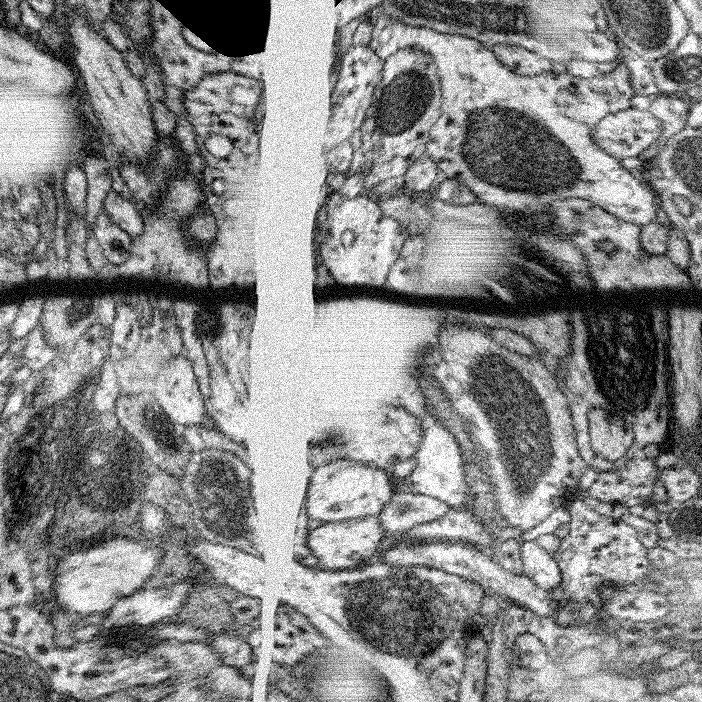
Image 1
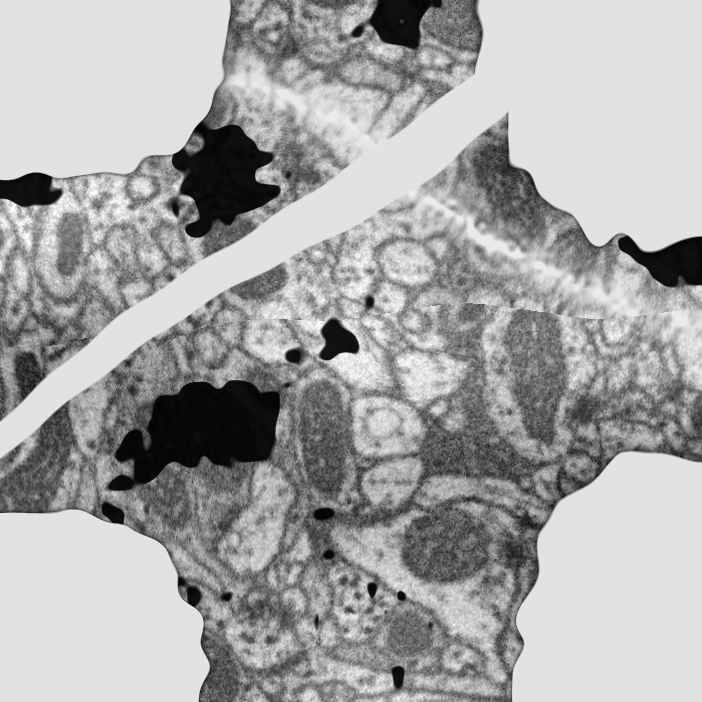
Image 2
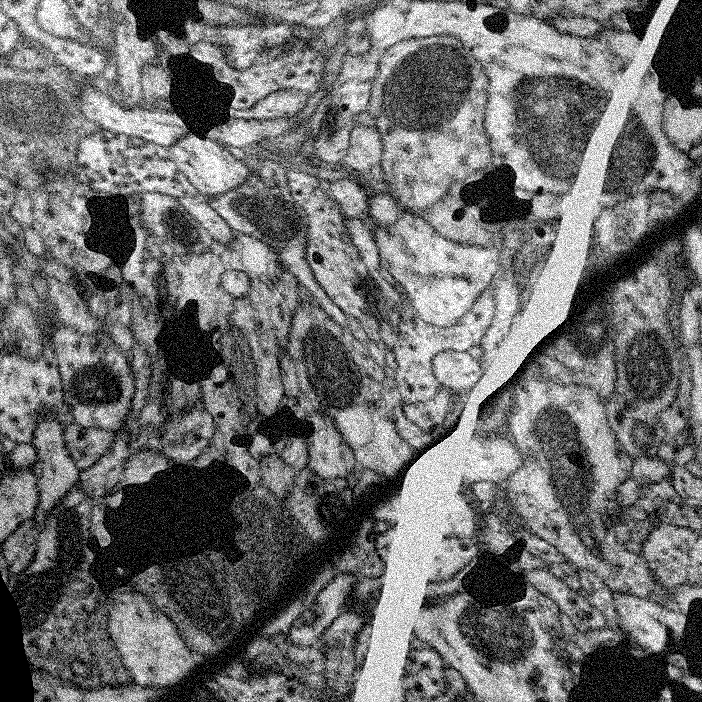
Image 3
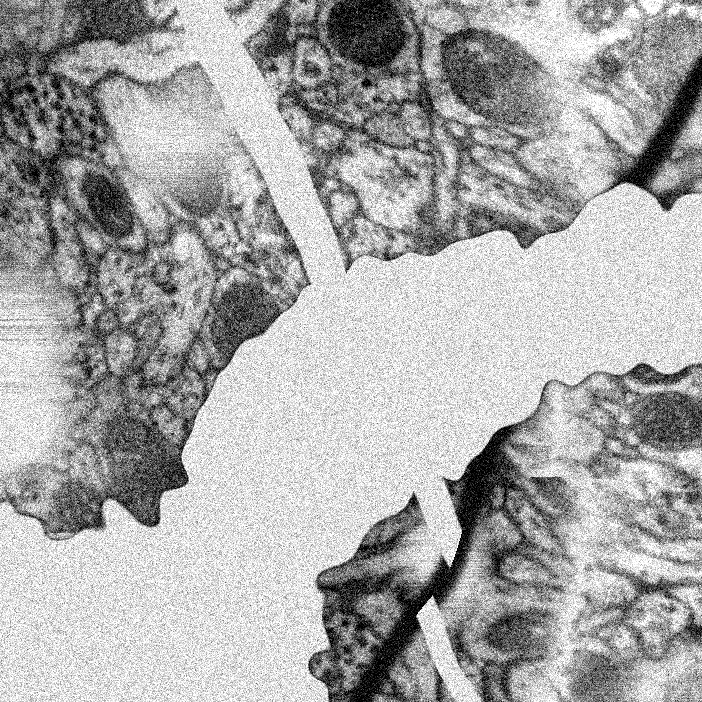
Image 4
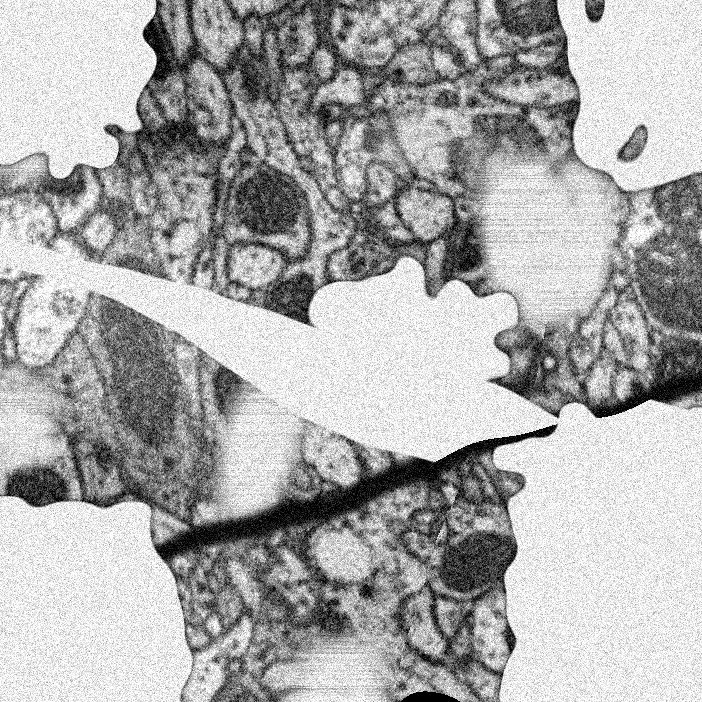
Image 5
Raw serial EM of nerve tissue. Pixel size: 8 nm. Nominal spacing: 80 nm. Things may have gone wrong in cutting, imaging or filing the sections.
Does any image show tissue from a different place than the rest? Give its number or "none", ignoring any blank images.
none

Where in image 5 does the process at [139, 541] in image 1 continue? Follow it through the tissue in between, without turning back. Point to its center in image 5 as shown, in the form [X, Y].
[206, 516]

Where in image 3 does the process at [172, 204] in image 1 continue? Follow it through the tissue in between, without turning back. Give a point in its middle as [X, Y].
[194, 282]

